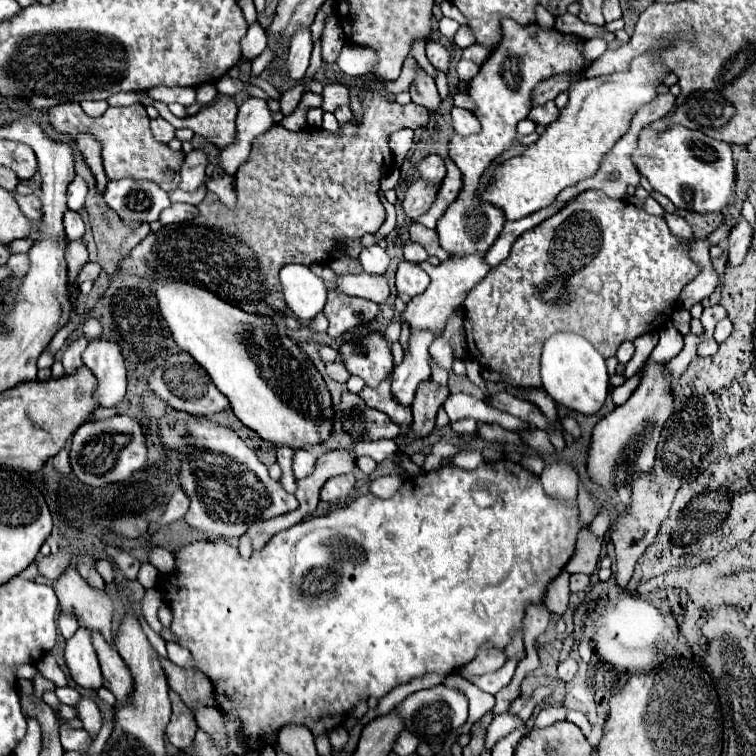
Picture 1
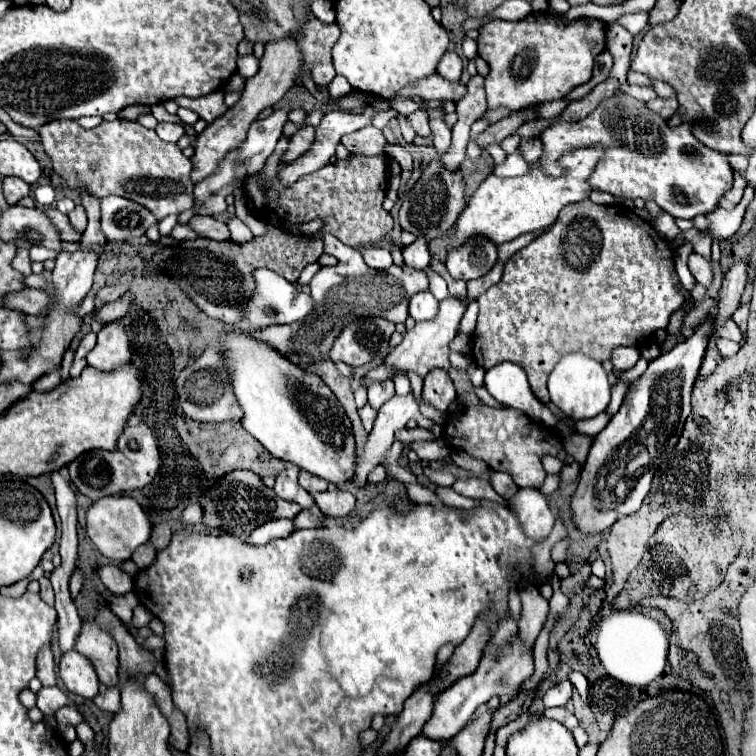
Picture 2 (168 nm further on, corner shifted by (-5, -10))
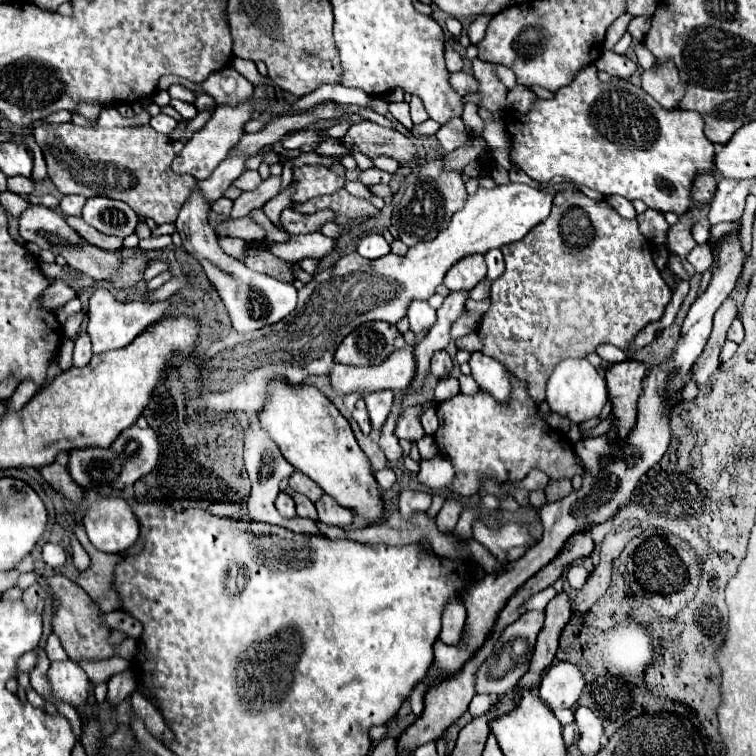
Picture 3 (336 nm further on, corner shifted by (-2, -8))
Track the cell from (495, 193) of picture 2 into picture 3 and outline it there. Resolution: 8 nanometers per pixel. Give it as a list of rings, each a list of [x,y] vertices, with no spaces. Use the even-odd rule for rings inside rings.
[[[507,184],[493,190],[479,188],[465,206],[453,214],[449,226],[431,242],[419,242],[417,246],[409,248],[405,256],[387,254],[377,260],[367,260],[357,252],[347,254],[337,260],[337,264],[329,270],[323,270],[313,276],[309,284],[299,290],[299,304],[293,314],[283,318],[273,326],[265,326],[261,330],[239,334],[231,330],[225,340],[215,342],[203,360],[201,366],[201,396],[205,404],[213,410],[245,410],[251,412],[259,408],[267,398],[267,384],[273,378],[283,378],[285,382],[299,386],[307,376],[323,376],[329,374],[333,368],[333,354],[343,338],[355,330],[355,326],[365,324],[369,320],[385,320],[389,324],[397,324],[409,308],[409,302],[429,300],[435,294],[435,288],[443,284],[447,270],[465,256],[471,254],[485,254],[493,248],[501,248],[503,244],[511,244],[521,240],[533,226],[543,222],[551,212],[553,194],[533,194],[533,188],[527,184]]]

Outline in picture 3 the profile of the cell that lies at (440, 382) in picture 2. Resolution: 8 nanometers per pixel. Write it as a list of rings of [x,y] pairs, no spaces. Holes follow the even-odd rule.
[[[445,350],[433,354],[433,358],[431,358],[431,372],[429,374],[437,376],[437,378],[445,378],[451,372],[451,368],[453,368],[453,362],[451,362],[451,358],[449,358],[449,354]]]

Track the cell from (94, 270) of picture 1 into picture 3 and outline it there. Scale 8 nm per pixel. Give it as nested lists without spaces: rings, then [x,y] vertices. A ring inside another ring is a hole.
[[[153,260],[153,262],[151,262],[151,266],[145,270],[143,278],[145,278],[145,280],[151,280],[151,278],[155,278],[157,274],[165,272],[167,268],[169,268],[169,264],[167,264],[167,262],[161,262],[161,260]]]

